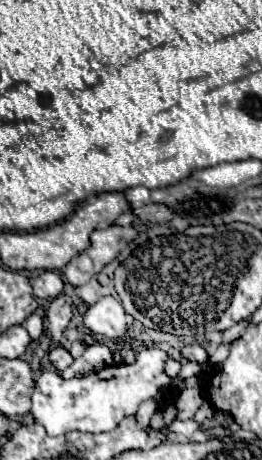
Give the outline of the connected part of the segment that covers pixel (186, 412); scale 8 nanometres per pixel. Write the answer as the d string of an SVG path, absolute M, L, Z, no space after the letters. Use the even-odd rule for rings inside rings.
M191 387L191 389L183 389L177 397L177 419L181 421L187 421L187 419L193 419L193 415L197 413L197 409L201 407L203 403L203 391L201 387Z

